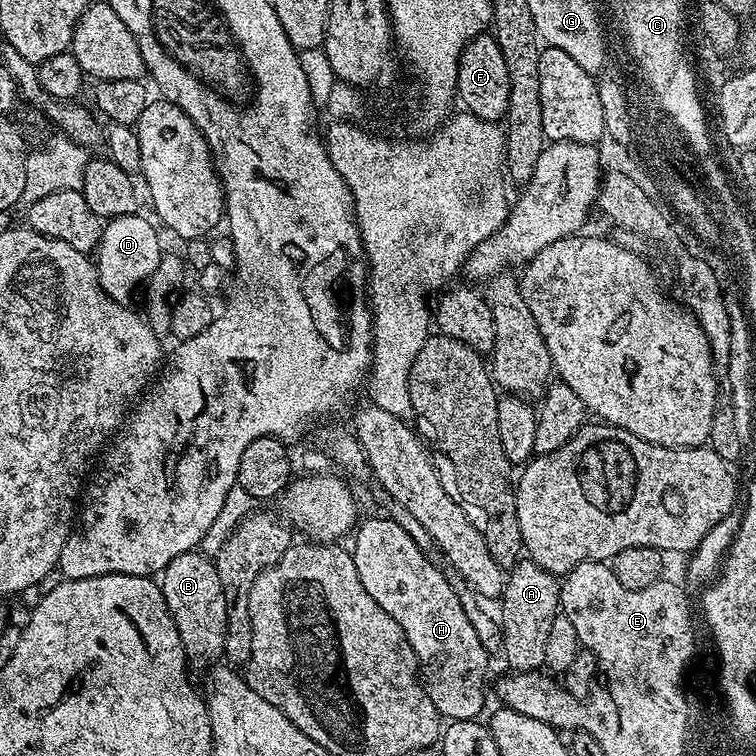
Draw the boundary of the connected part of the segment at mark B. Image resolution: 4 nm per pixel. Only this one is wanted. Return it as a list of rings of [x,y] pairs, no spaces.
[[[193,550],[178,554],[174,562],[165,566],[158,580],[166,606],[174,618],[174,626],[178,626],[178,638],[182,638],[188,667],[193,673],[203,673],[210,662],[219,661],[226,646],[226,594],[222,594],[222,582],[215,563],[202,553]]]

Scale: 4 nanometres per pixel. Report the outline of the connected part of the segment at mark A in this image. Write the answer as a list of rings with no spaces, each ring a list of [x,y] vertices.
[[[530,558],[521,559],[507,573],[504,595],[499,597],[499,625],[503,631],[502,653],[512,672],[535,672],[544,668],[546,637],[560,612],[560,580]]]

